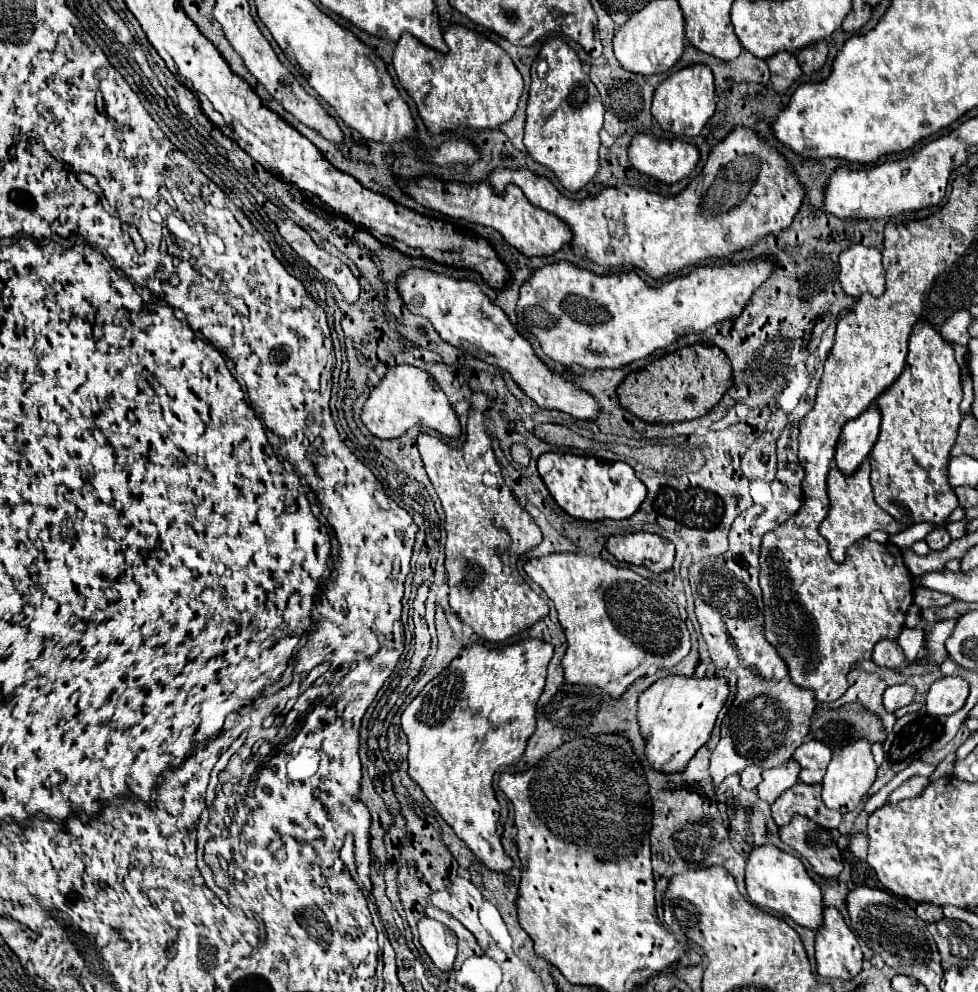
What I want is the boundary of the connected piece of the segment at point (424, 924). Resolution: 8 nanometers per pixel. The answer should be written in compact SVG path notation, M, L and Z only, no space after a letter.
M423 916L419 920L419 940L423 950L439 970L447 972L453 968L453 960L457 954L457 936L445 924Z

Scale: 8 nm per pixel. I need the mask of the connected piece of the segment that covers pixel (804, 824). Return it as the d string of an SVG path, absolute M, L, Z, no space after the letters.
M793 816L789 824L779 828L781 840L797 850L823 878L837 878L843 870L841 852L837 848L839 830L823 828L805 816Z

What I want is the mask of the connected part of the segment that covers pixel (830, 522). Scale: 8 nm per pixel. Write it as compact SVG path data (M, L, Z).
M867 460L853 472L853 476L841 474L837 468L829 470L829 478L827 478L829 514L821 522L819 530L821 530L821 536L829 542L829 552L831 552L831 558L835 562L843 562L845 560L845 550L851 544L855 544L857 540L869 536L873 530L883 530L887 534L897 534L897 532L905 530L905 526L901 526L893 518L889 518L889 514L875 504L873 490L871 490L871 484L869 484L869 474L871 474L871 468L869 468Z

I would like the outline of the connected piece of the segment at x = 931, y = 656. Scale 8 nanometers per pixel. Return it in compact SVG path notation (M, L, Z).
M949 618L943 622L937 622L931 632L927 634L927 646L925 646L925 654L923 658L933 662L933 664L941 664L949 654L945 650L945 640L949 638L949 634L953 632L953 626L957 624L957 618Z

